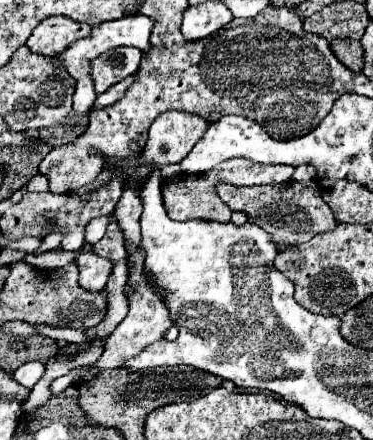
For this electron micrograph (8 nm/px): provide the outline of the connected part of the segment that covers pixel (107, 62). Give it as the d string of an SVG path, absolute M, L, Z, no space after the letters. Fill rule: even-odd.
M117 46L109 52L97 56L91 64L91 78L95 84L95 92L101 94L113 84L121 82L129 74L133 74L139 68L143 52L131 46Z

